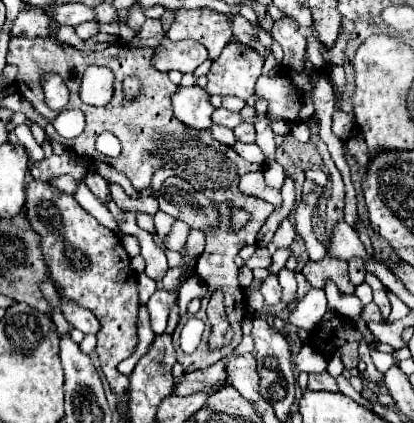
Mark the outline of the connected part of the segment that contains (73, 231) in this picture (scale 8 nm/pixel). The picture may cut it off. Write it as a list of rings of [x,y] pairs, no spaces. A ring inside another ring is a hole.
[[[30,181],[26,185],[26,219],[30,227],[40,237],[40,249],[48,265],[50,279],[60,287],[60,295],[76,305],[90,309],[102,329],[96,334],[96,353],[100,367],[122,403],[122,393],[128,389],[128,377],[118,373],[116,365],[132,355],[138,335],[136,335],[136,317],[138,317],[138,289],[136,289],[136,271],[130,267],[130,257],[122,249],[120,239],[100,225],[86,209],[82,209],[72,195],[62,193],[44,181]]]

